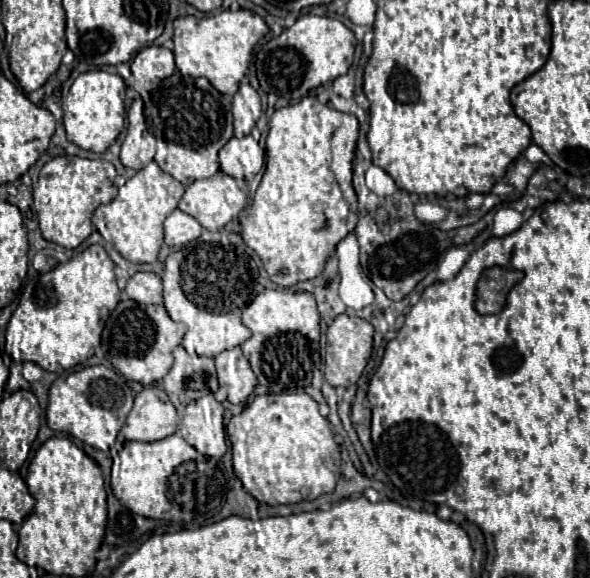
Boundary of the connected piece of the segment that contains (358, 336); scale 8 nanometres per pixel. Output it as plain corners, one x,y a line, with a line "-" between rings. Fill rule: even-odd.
338,315
334,319
334,323
328,327
324,377
332,387
350,387
360,379
360,375
370,359
372,333
374,333
374,327
368,321
364,321
360,317
350,317
350,315

